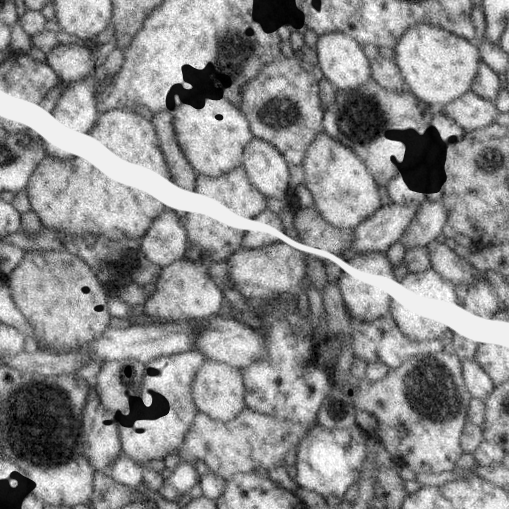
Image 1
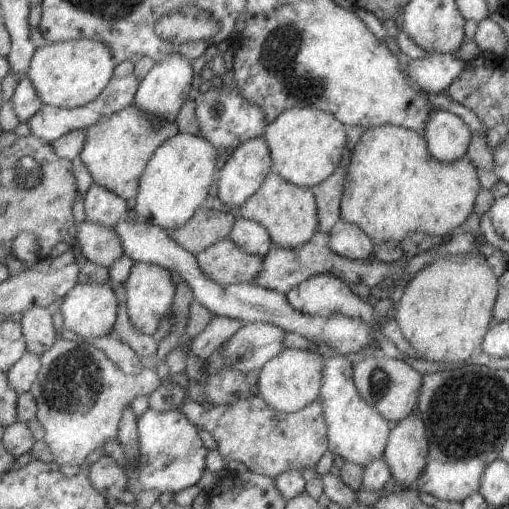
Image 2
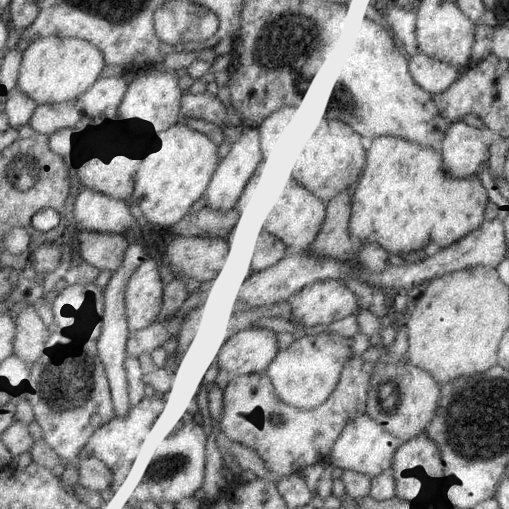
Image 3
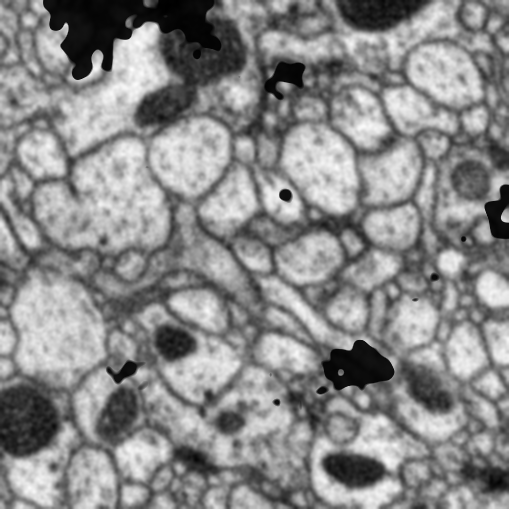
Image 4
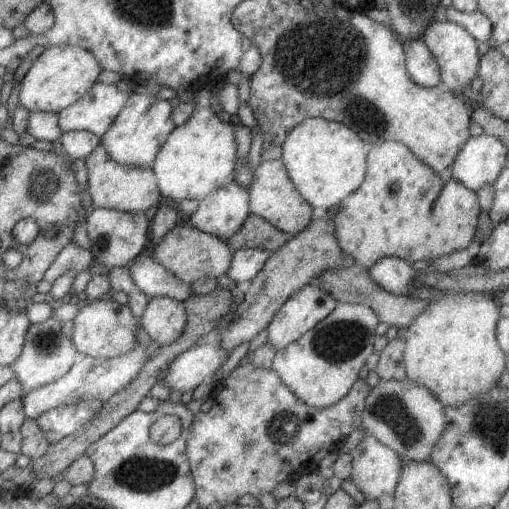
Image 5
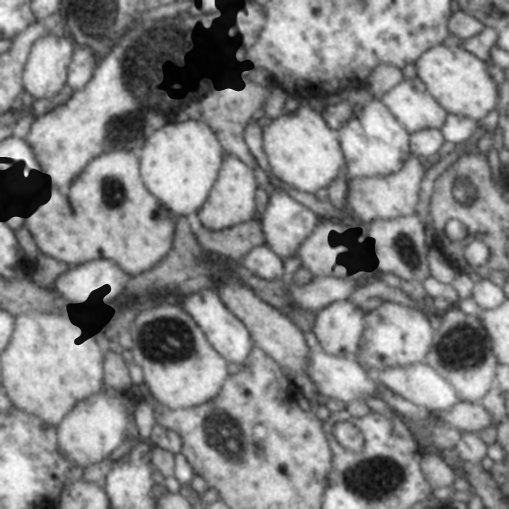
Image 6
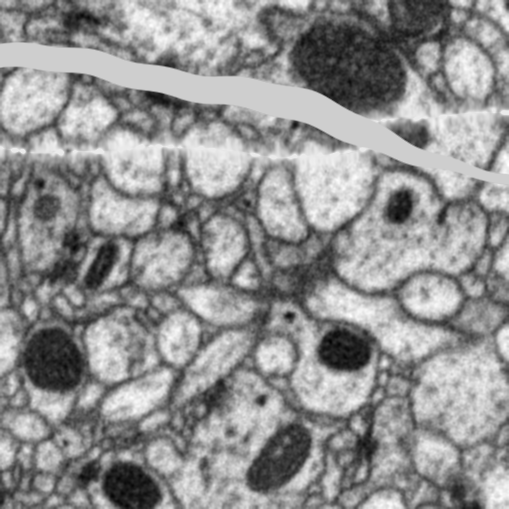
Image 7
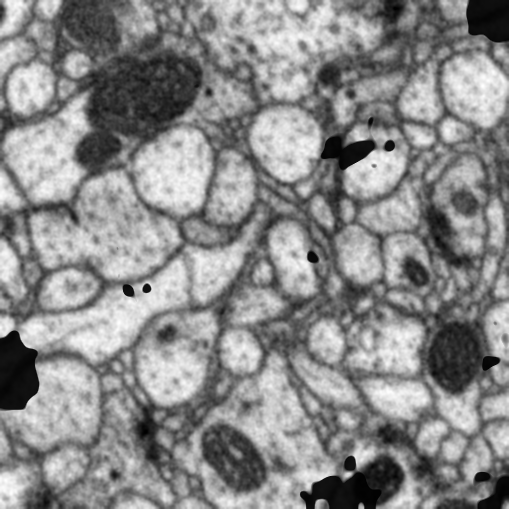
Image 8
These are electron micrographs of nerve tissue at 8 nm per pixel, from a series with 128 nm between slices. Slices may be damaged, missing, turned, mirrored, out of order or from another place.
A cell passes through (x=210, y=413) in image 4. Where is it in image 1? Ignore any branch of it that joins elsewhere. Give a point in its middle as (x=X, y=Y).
(x=250, y=441)

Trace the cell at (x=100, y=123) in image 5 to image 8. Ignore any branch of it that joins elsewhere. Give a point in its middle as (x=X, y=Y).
(x=417, y=102)

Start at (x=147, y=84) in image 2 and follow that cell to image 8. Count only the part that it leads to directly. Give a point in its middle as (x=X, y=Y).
(x=372, y=158)

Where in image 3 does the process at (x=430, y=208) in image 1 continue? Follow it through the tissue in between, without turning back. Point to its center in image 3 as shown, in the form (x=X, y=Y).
(x=107, y=252)

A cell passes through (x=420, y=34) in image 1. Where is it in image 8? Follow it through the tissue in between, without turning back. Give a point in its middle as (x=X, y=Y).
(x=471, y=87)

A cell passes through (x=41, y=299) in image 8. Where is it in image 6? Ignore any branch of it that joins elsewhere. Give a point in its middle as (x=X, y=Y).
(x=92, y=284)

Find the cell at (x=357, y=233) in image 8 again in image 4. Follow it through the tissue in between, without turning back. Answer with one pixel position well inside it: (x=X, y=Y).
(x=315, y=256)

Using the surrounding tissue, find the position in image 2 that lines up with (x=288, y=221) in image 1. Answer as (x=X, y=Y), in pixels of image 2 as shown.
(x=221, y=223)

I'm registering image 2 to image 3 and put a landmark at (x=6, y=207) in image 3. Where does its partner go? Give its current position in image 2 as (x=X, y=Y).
(x=16, y=211)

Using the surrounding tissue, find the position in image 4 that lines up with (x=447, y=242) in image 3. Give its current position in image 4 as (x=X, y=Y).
(x=72, y=237)

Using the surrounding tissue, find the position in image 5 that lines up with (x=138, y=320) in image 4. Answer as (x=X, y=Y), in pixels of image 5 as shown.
(x=370, y=320)

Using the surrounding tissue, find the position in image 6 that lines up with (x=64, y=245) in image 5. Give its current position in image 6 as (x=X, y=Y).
(x=444, y=245)

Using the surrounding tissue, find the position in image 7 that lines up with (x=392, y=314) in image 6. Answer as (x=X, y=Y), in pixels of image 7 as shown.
(x=120, y=319)

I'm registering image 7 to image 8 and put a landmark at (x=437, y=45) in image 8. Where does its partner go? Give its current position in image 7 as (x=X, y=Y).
(x=68, y=34)

